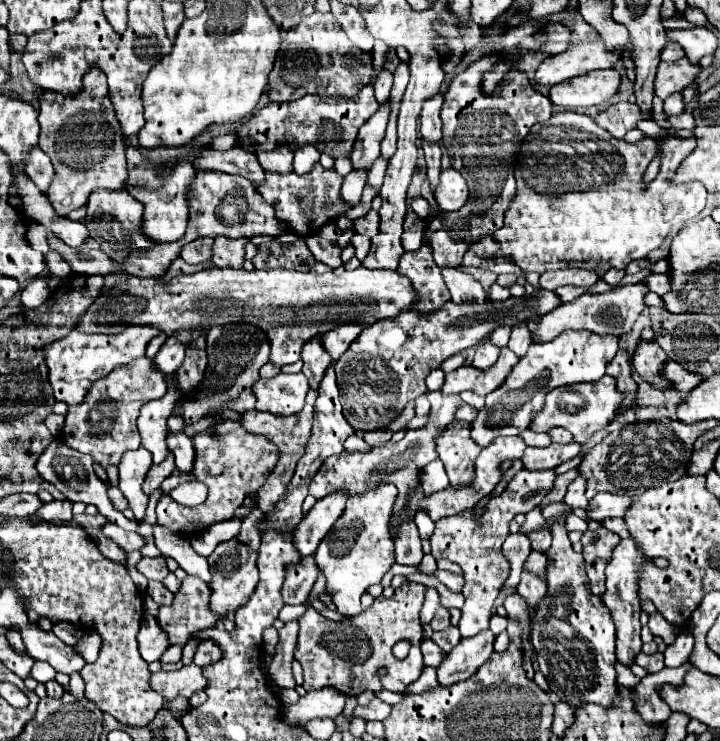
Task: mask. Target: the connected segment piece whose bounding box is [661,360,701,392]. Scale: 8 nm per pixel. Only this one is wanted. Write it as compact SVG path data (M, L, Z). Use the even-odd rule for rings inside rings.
M673 360L665 362L665 366L661 370L661 376L665 380L669 380L673 384L673 388L679 390L679 392L691 392L701 382L699 374L689 374L681 364L677 364Z

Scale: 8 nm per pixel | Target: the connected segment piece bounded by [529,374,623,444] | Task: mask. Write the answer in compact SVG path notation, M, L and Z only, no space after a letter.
M603 376L599 382L585 382L585 384L575 384L575 386L561 386L555 388L547 394L545 406L541 412L531 420L529 428L533 432L549 432L555 426L561 426L569 430L575 436L575 442L585 444L593 432L605 428L615 412L619 410L619 402L623 400L623 394L615 390L615 380L611 376Z

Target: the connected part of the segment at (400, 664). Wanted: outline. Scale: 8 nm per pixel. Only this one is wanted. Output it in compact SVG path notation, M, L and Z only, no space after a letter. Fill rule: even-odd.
M405 584L395 590L391 598L375 598L375 602L363 610L363 616L355 616L343 622L333 622L325 620L319 612L309 608L305 616L299 618L299 640L295 646L295 660L303 666L305 690L321 690L321 688L335 688L337 692L345 696L359 696L365 690L377 692L377 690L391 690L391 692L405 692L405 686L415 682L423 670L423 656L419 650L421 644L421 622L419 622L419 612L425 600L425 586L423 584ZM407 640L411 644L409 654L405 660L397 660L391 652L391 648L399 642ZM379 668L385 668L387 674L379 676Z

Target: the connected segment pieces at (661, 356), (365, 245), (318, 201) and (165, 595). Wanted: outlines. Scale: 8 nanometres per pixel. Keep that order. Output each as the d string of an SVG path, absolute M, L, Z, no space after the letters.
M639 342L633 354L633 366L635 370L647 378L655 388L659 390L671 390L669 382L663 382L663 378L659 378L659 366L663 366L667 354L663 352L663 348L657 342Z
M355 232L353 238L351 238L351 244L355 248L355 256L362 262L369 253L369 248L371 248L371 238Z
M315 164L313 170L305 176L291 174L277 174L277 172L265 172L263 184L253 184L255 190L265 196L265 202L269 202L275 208L275 216L285 222L297 236L308 237L325 224L335 222L337 217L351 209L344 203L340 196L343 176L339 176L333 168L325 170L321 164Z
M151 580L149 586L147 586L147 592L149 592L149 596L151 596L159 606L169 606L169 604L173 602L173 592L169 592L169 590L163 586L163 582Z

